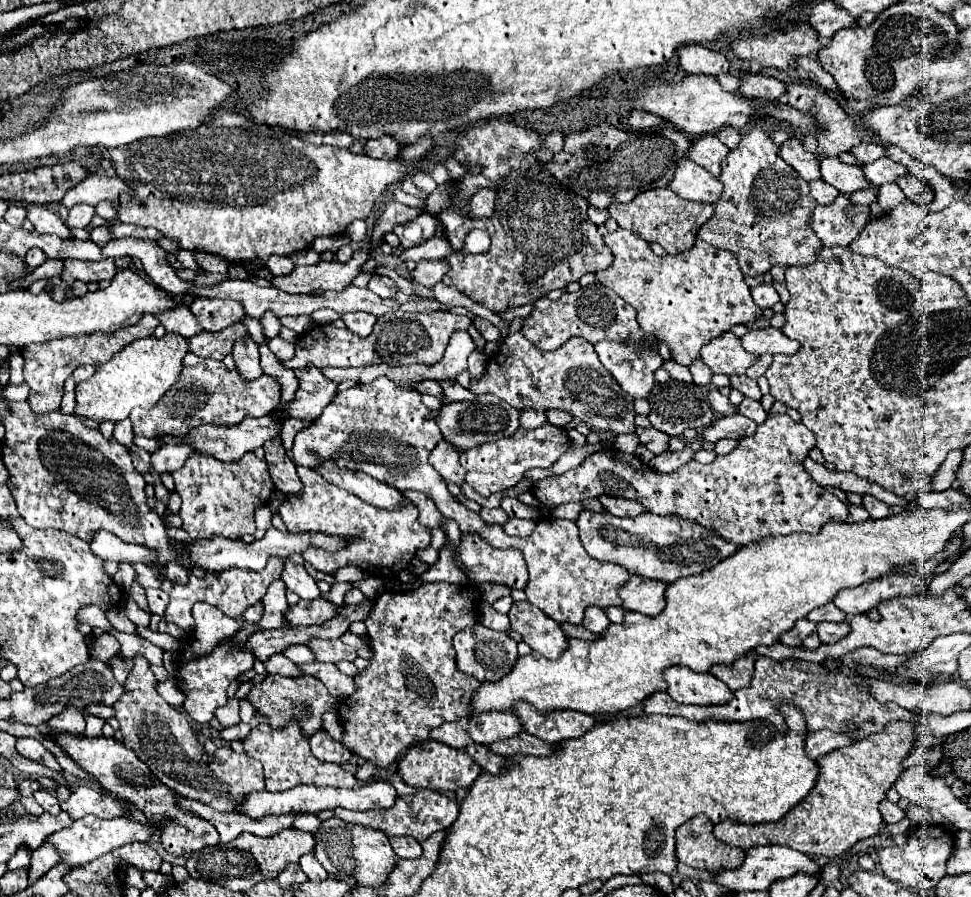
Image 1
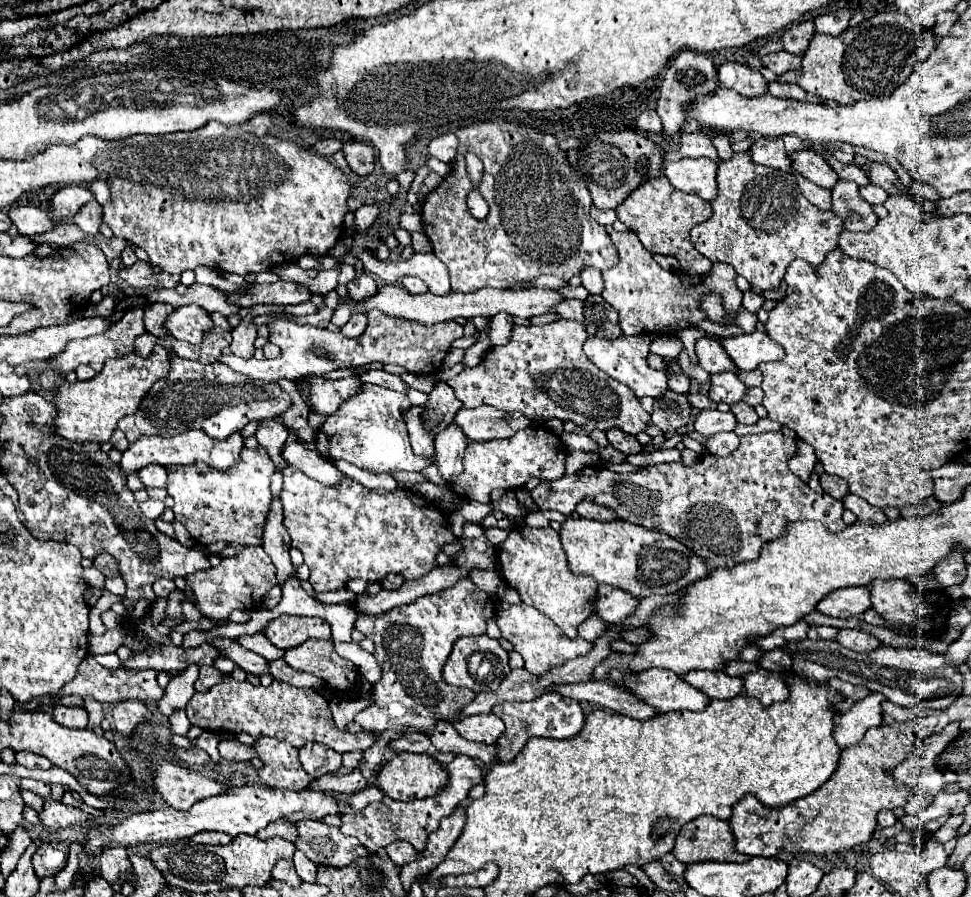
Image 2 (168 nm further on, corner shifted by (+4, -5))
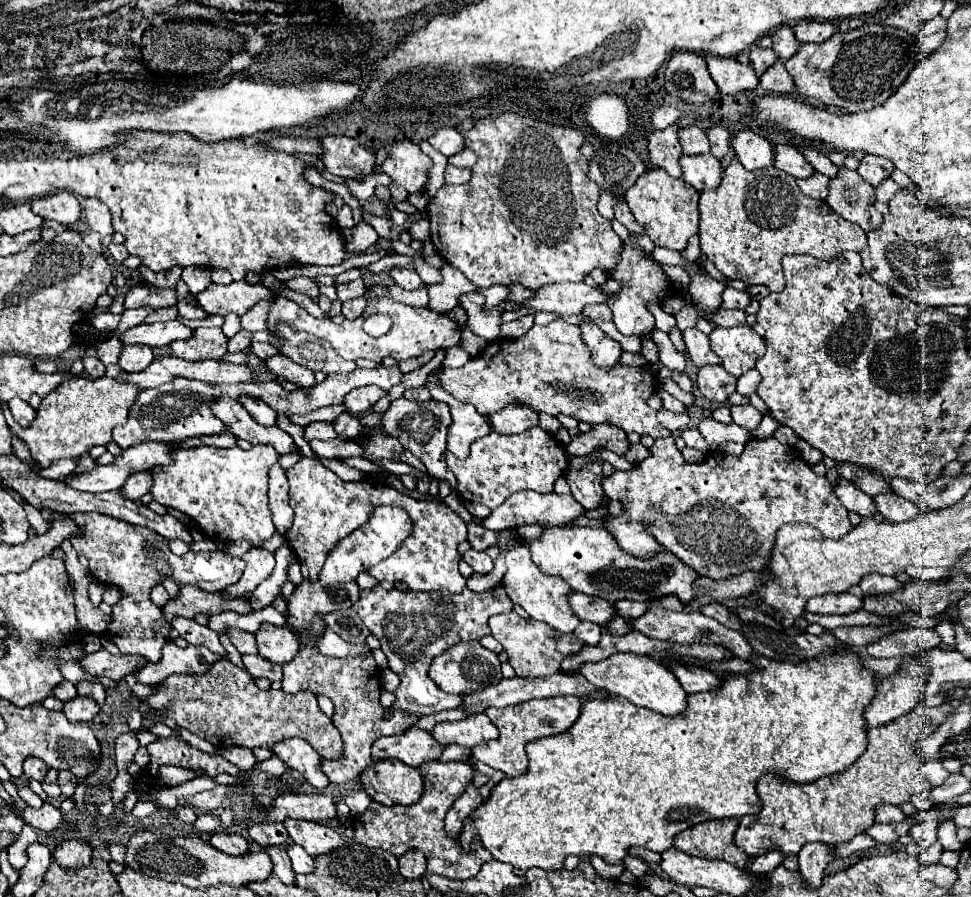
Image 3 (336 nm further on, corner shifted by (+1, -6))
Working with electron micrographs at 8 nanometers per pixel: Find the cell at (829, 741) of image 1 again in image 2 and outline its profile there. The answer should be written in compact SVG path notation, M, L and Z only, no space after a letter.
M870 693L862 701L856 701L852 705L852 709L840 717L840 721L836 723L834 739L838 741L838 745L842 749L856 745L870 727L882 725L882 721L884 721L882 703L884 701L886 701L886 695Z

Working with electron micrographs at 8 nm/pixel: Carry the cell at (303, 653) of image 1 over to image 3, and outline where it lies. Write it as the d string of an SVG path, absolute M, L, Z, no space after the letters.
M229 628L229 630L227 630L227 636L229 636L229 640L233 642L233 646L235 646L241 654L257 654L255 634L243 632L243 630L235 630L235 628Z

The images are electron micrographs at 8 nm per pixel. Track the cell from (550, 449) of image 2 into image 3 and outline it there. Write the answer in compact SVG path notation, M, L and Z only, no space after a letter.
M539 426L529 428L521 434L497 434L491 432L485 438L479 438L471 446L471 454L467 460L459 460L453 454L445 456L449 470L457 478L457 492L465 502L485 504L487 508L495 510L501 506L511 494L521 490L535 490L535 492L551 492L555 480L567 470L569 454L563 452L561 442L541 430Z

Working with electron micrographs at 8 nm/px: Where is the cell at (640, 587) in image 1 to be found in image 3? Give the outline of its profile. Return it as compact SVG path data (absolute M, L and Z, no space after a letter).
M569 594L569 604L573 608L573 612L579 616L579 620L587 620L593 624L607 624L611 618L615 618L615 606L613 602L605 600L605 598L593 598L587 594Z

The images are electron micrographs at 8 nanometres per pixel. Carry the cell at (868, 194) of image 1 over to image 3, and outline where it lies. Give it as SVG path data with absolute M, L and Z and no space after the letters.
M889 178L889 180L881 182L881 184L875 188L875 200L887 204L887 202L893 198L893 194L895 194L897 190L899 190L899 186Z

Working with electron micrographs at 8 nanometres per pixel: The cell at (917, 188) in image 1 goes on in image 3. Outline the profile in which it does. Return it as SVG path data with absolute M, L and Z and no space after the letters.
M863 156L857 172L867 180L871 186L879 186L883 180L891 178L891 172L895 170L893 162L881 156Z

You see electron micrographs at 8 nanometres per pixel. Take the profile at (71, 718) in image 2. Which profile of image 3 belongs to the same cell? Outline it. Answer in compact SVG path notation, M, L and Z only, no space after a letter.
M77 696L65 702L65 708L63 708L63 714L69 718L69 722L85 722L85 724L89 724L97 716L97 712L99 712L97 702L83 696Z

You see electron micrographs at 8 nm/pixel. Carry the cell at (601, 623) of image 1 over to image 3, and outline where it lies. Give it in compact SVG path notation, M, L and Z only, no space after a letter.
M581 622L575 630L577 638L581 638L585 644L589 646L597 646L597 642L601 640L601 626L593 624L593 622Z

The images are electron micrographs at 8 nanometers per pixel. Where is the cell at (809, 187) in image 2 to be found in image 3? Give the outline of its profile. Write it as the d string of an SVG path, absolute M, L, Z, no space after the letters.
M819 172L813 174L813 176L807 178L807 180L797 180L797 184L799 184L801 192L807 194L807 196L811 196L813 200L825 202L825 198L827 198L827 194L829 194L829 178L823 176L823 174L819 174Z

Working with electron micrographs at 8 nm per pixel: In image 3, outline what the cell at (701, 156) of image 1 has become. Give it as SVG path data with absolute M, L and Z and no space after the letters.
M685 126L679 130L679 142L683 146L683 154L707 154L709 152L709 140L707 132L699 126Z

